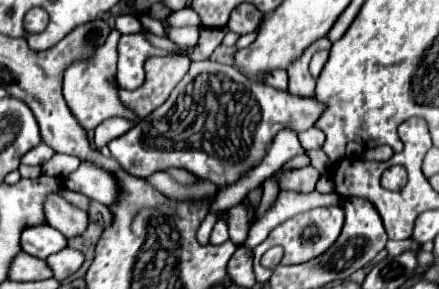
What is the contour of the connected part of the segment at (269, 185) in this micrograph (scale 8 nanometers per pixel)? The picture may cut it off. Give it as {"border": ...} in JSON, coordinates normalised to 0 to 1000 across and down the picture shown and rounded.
{"border":[[[606,619],[601,626],[601,682],[597,682],[597,696],[592,696],[592,709],[583,716],[583,744],[597,744],[620,702],[624,702],[624,689],[629,689],[629,675],[633,675],[633,661],[638,661],[638,647],[633,647],[633,633],[629,633],[633,619]]]}

